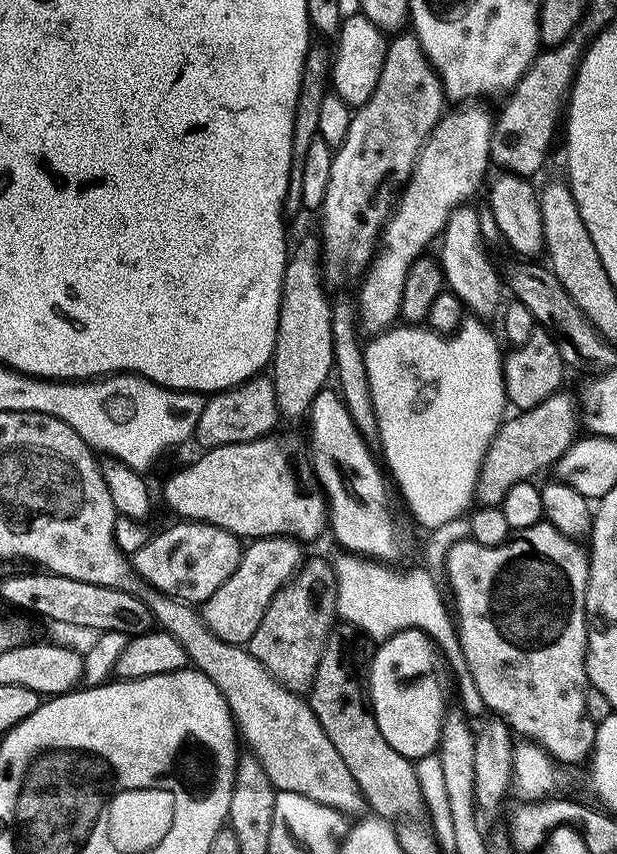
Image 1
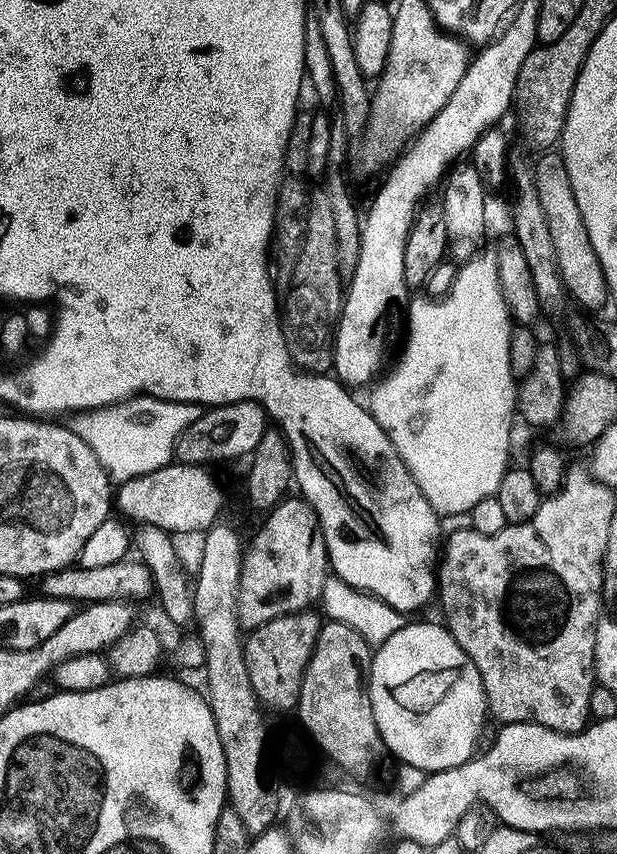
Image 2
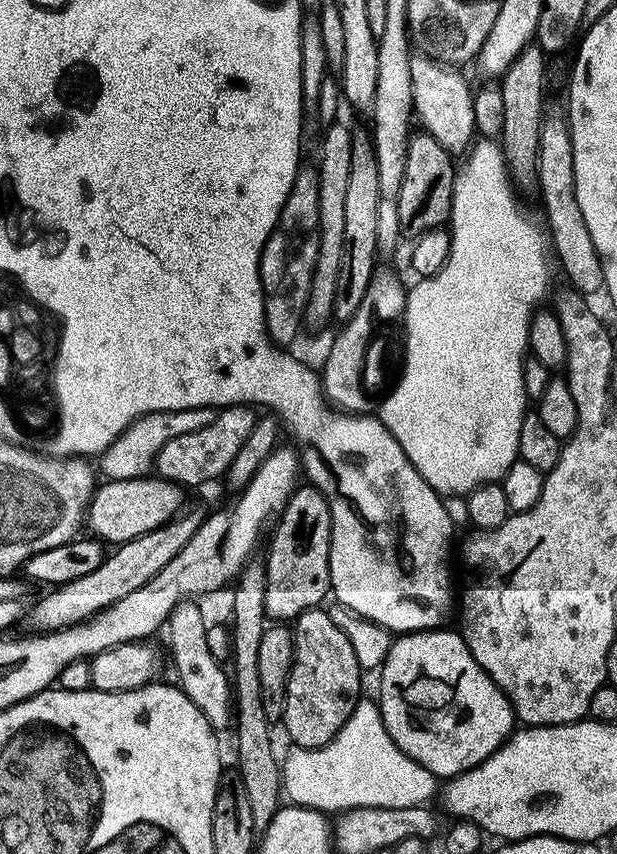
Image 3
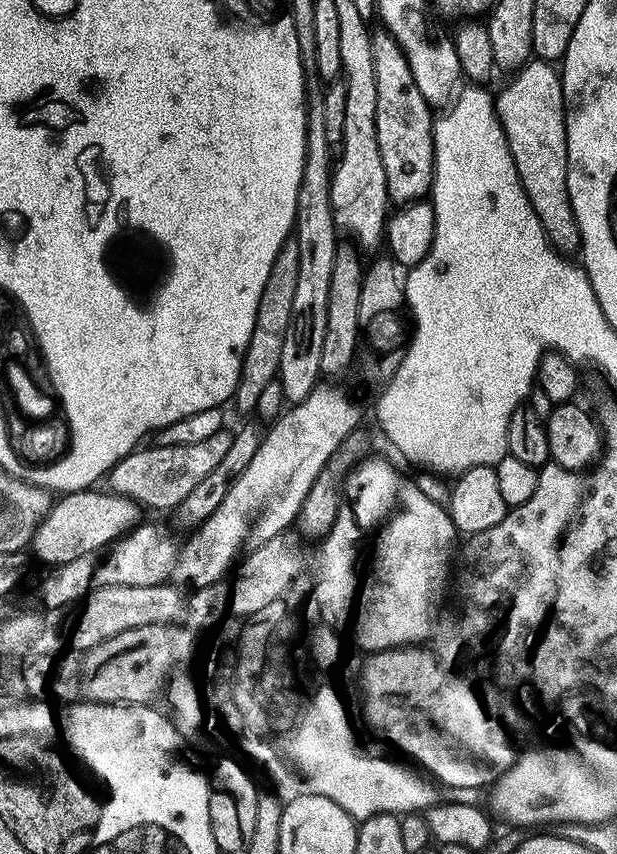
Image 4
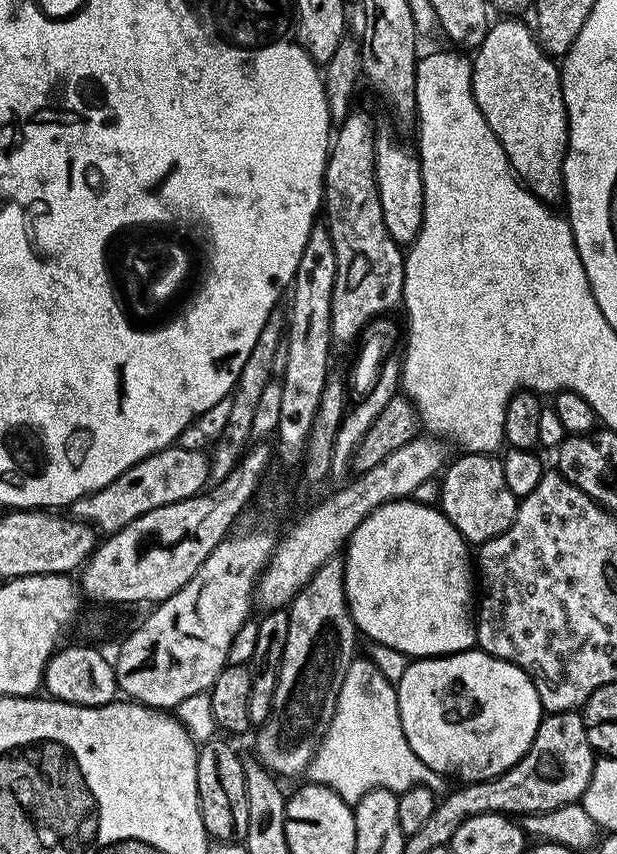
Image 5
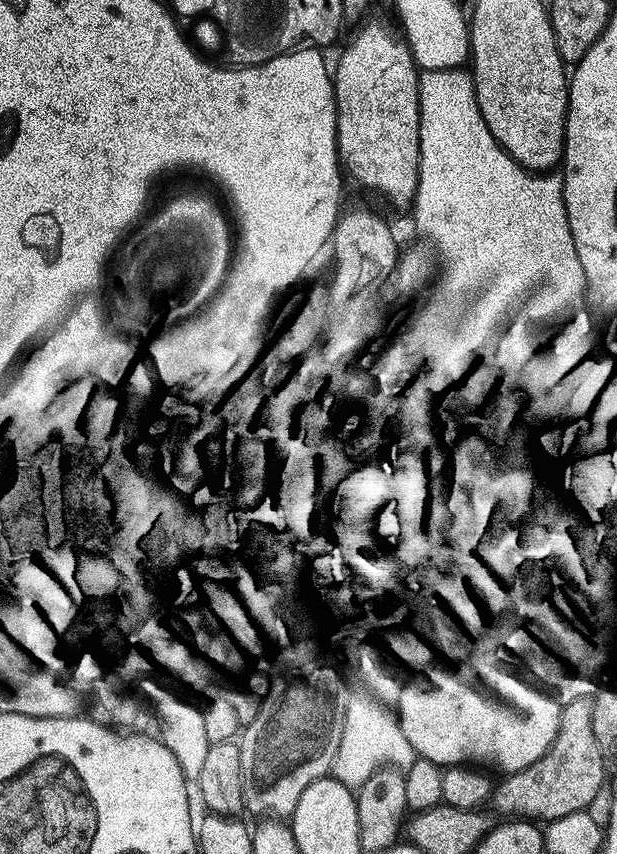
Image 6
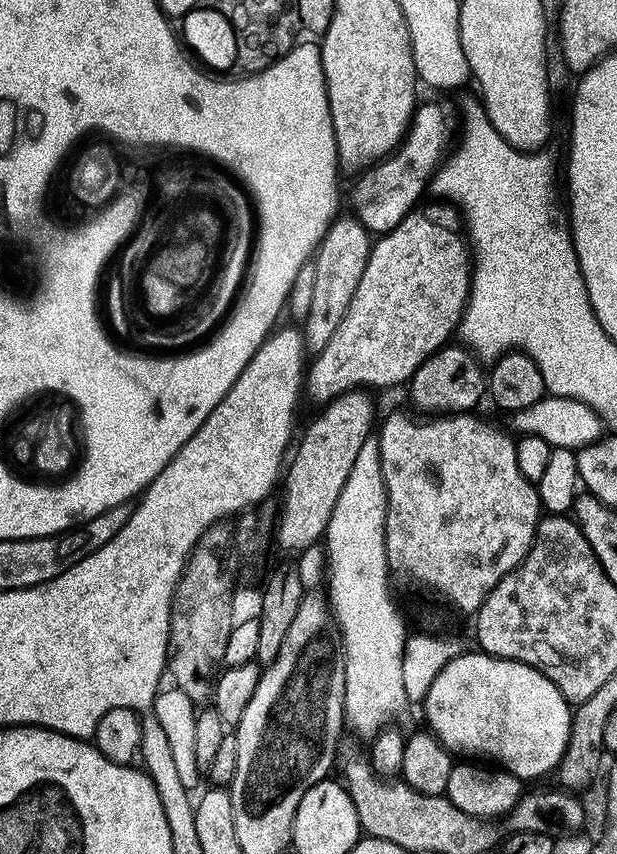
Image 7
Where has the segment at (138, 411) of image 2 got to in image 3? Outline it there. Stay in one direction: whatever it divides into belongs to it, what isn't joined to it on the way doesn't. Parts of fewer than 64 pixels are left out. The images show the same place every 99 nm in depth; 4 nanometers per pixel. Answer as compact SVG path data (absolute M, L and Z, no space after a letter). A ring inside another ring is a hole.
M191 408L190 410L174 410L173 412L151 412L139 416L135 422L117 438L114 443L99 457L99 471L105 472L108 480L132 480L143 476L155 465L158 450L170 442L170 438L179 438L182 434L190 434L194 430L202 430L214 422L216 412L210 408Z

